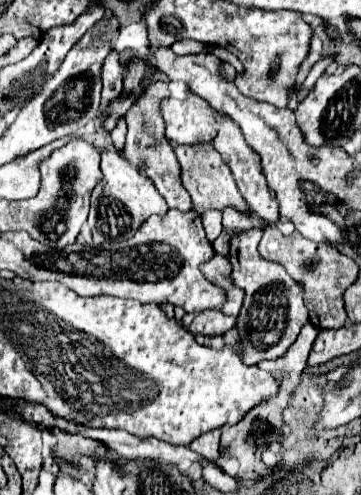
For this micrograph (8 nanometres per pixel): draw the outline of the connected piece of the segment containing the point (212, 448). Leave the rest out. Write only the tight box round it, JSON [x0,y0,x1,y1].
[190,430,220,460]

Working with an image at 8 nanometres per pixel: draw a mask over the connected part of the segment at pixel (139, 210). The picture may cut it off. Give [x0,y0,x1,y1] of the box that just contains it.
[88,150,168,244]

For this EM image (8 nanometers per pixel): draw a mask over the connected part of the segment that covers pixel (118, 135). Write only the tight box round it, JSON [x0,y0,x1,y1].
[110,118,126,150]

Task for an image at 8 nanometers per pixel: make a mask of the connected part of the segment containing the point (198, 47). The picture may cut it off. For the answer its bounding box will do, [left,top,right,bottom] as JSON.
[172,40,207,54]

